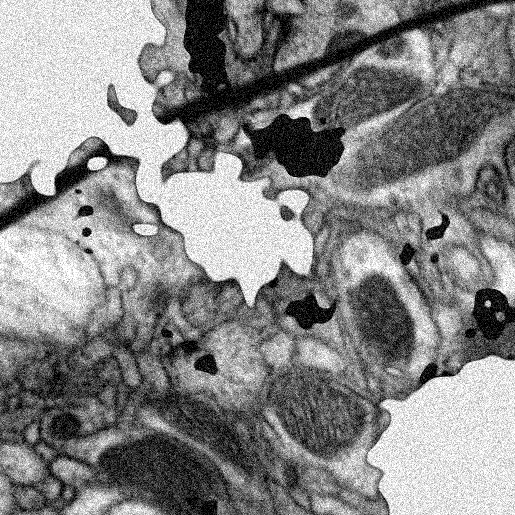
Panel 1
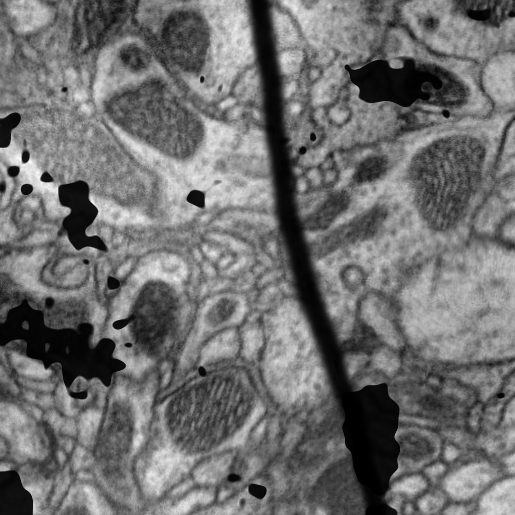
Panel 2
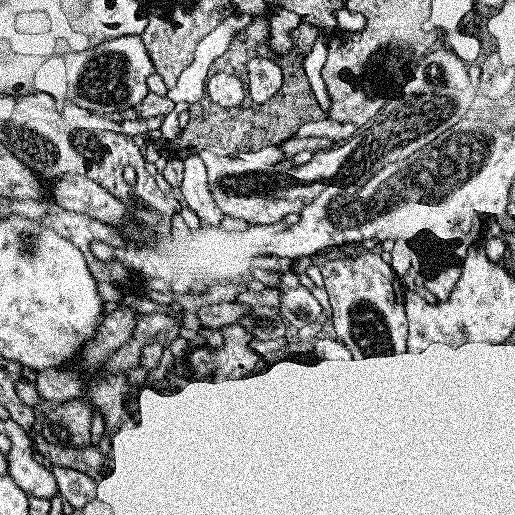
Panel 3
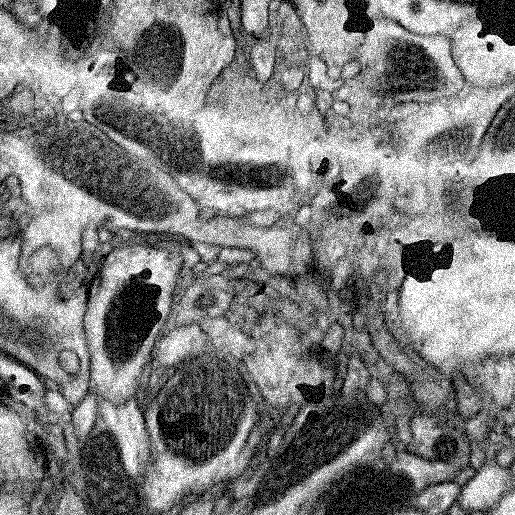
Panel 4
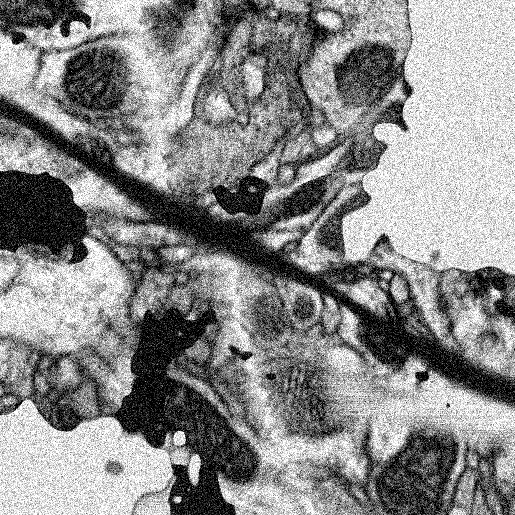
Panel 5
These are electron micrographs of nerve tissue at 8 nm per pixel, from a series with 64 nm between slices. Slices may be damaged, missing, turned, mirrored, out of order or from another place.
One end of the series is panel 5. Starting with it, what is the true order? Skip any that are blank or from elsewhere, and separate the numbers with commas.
5, 3, 4, 1, 2

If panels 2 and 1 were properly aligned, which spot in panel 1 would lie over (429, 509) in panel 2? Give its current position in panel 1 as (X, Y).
(49, 492)

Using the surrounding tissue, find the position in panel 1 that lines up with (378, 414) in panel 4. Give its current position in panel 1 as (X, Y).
(133, 395)

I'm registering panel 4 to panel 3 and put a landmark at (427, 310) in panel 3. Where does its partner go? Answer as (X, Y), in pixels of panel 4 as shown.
(62, 308)

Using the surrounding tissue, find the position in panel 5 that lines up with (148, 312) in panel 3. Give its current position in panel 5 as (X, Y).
(167, 284)

